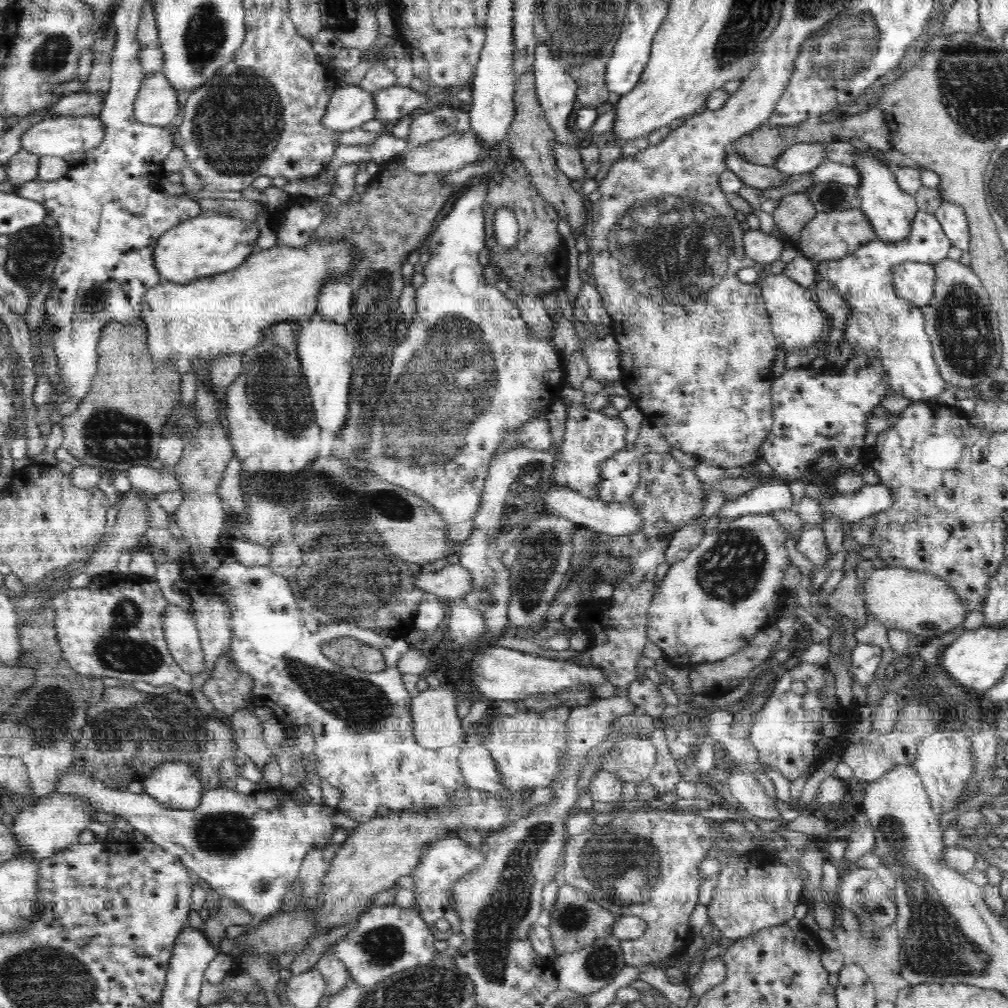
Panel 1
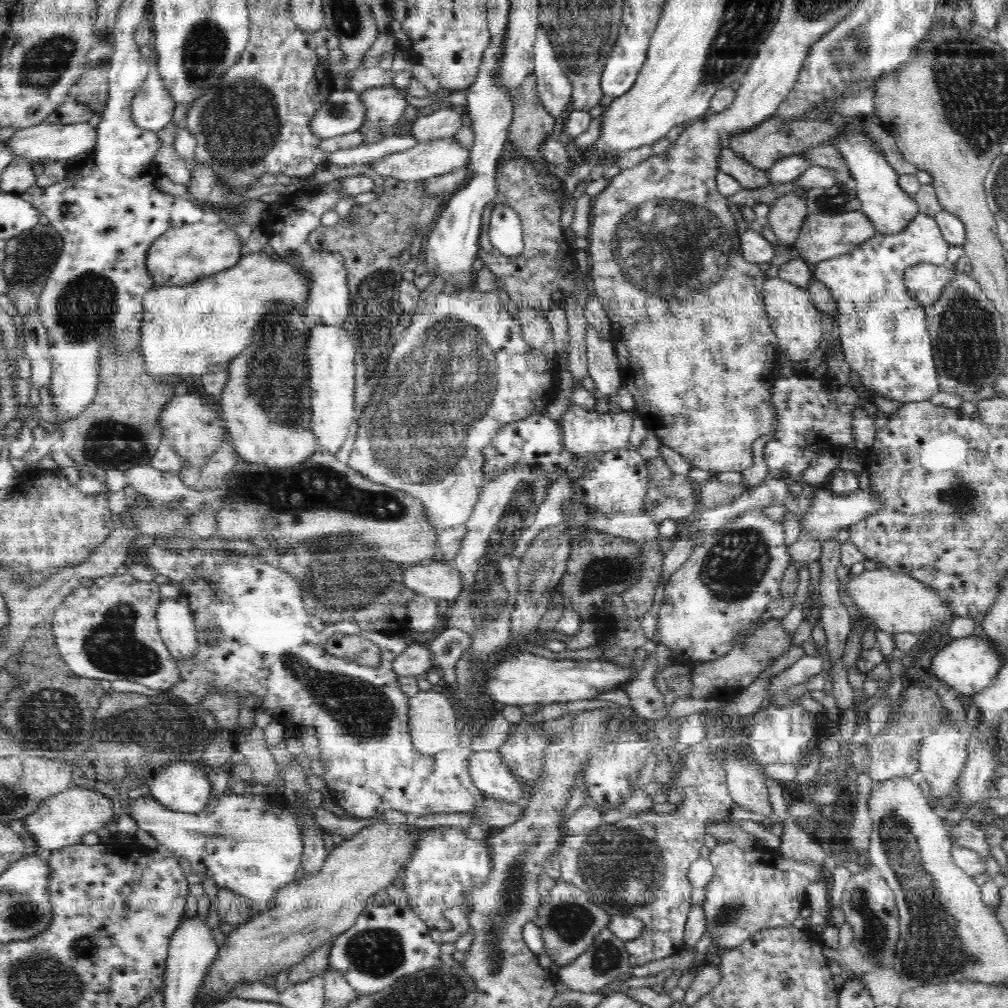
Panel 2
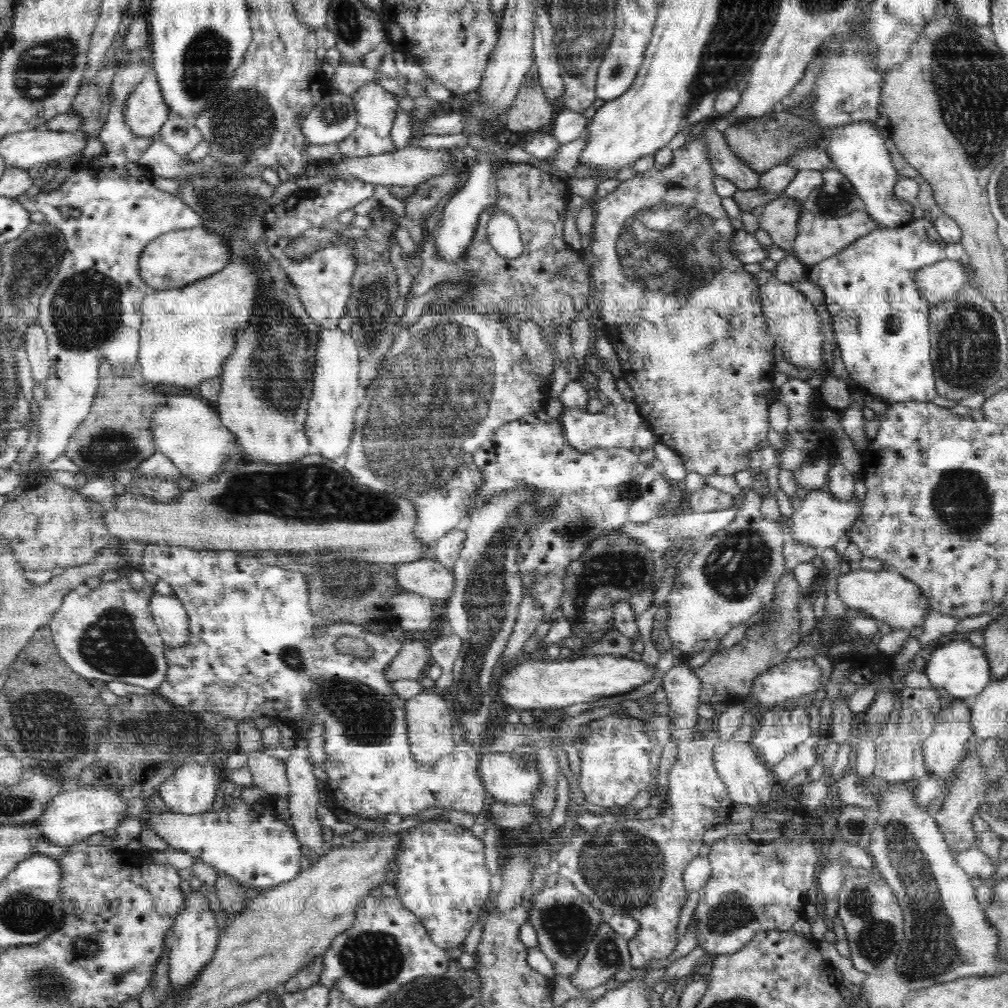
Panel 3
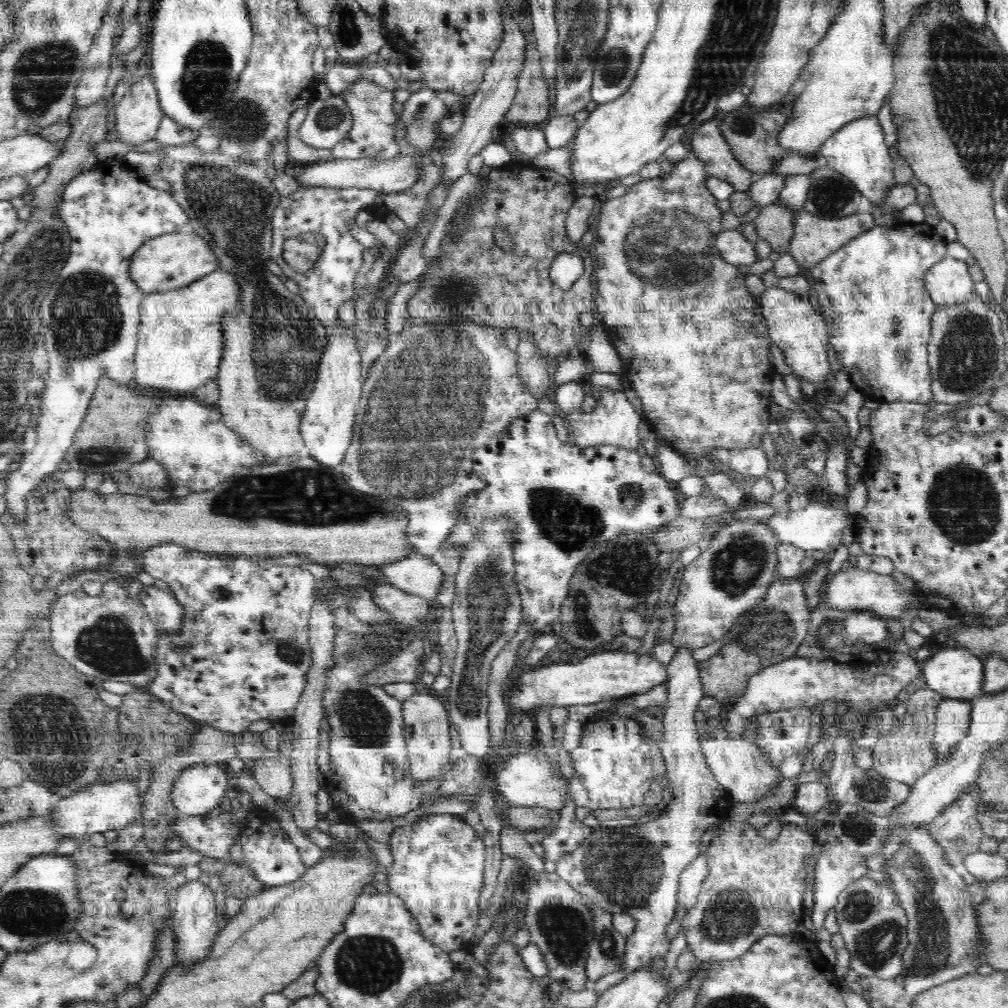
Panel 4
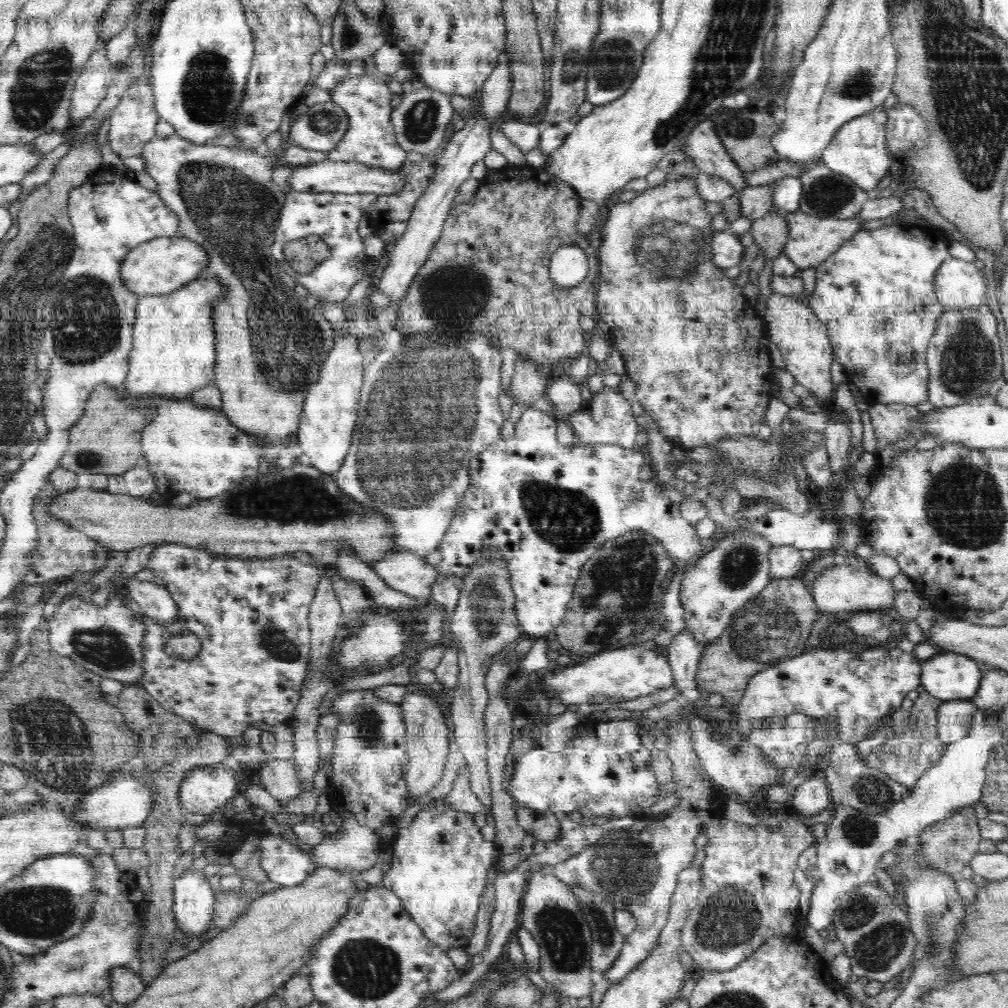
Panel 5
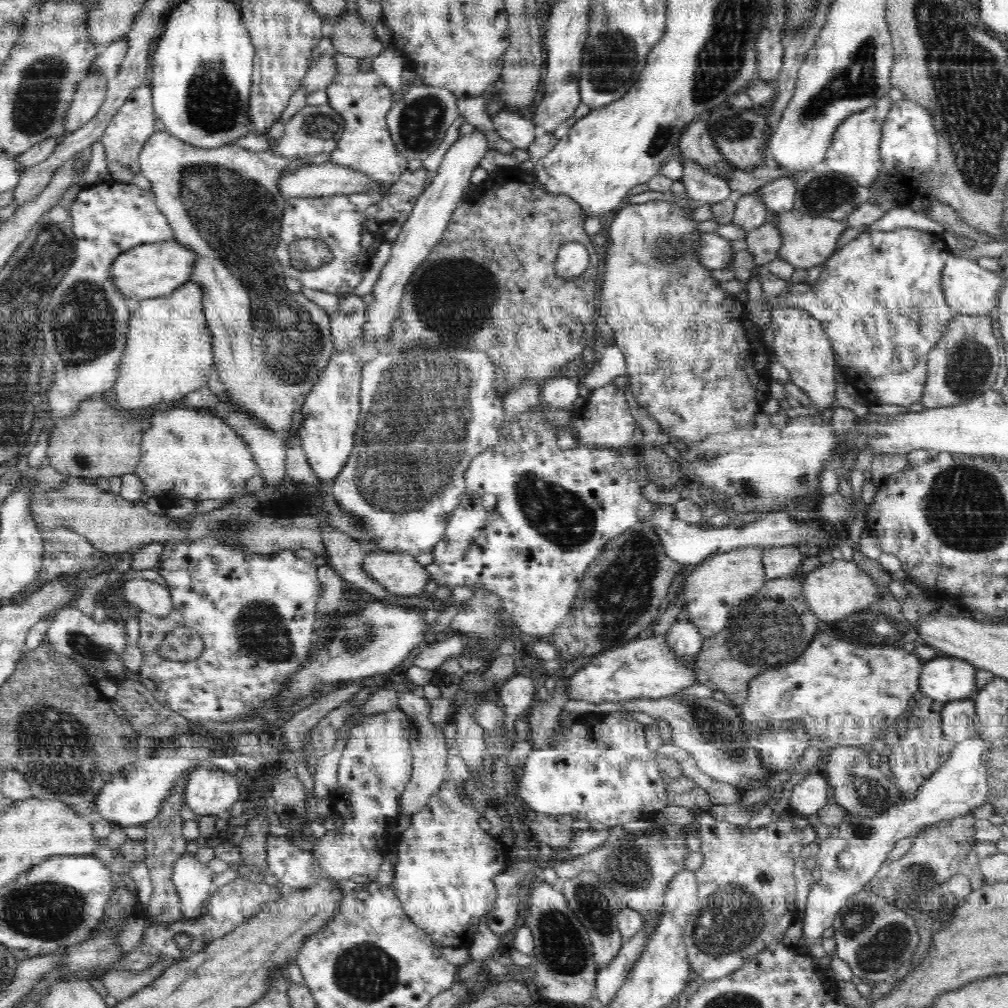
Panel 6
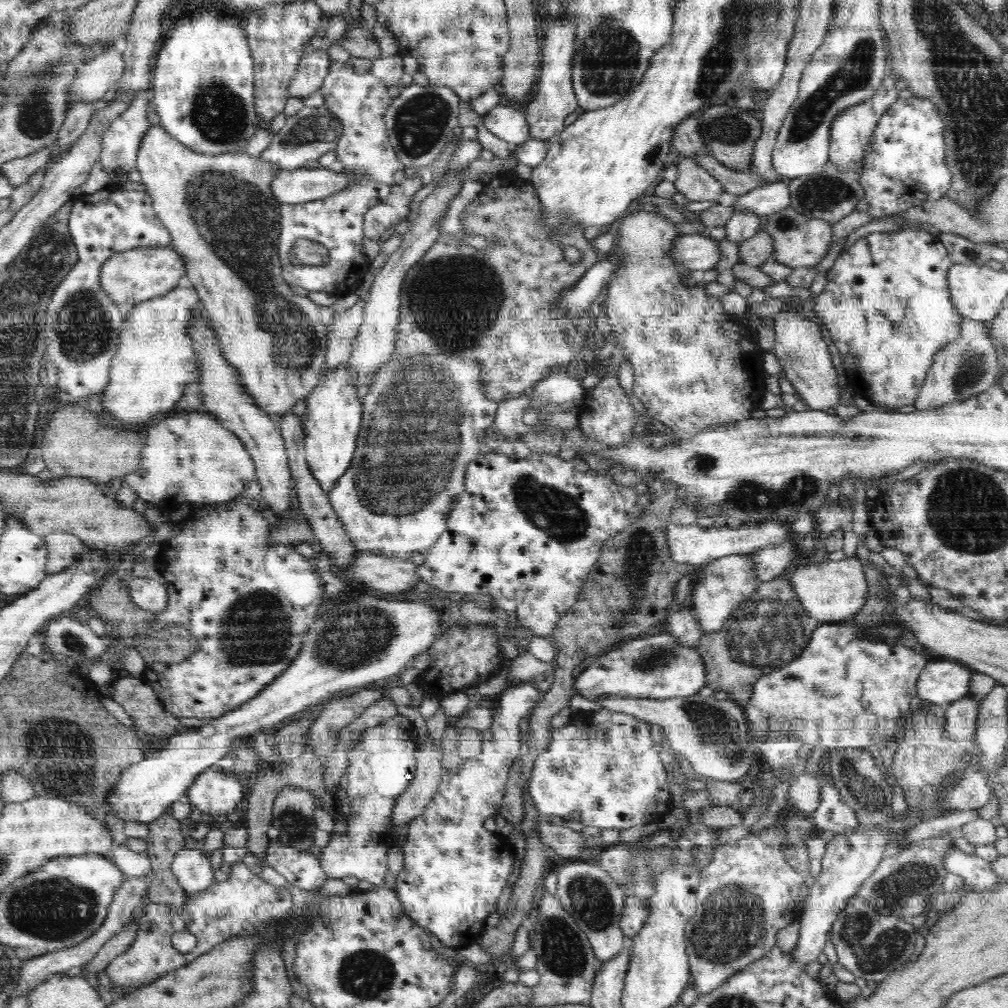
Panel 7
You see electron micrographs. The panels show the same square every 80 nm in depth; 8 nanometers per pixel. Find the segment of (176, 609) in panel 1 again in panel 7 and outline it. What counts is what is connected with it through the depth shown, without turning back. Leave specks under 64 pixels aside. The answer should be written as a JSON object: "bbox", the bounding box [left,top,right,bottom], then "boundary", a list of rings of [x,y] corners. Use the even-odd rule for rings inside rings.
{"bbox":[128,577,168,613],"boundary":[[[134,577],[130,581],[128,591],[132,602],[152,613],[162,612],[168,604],[167,588],[152,578]]]}

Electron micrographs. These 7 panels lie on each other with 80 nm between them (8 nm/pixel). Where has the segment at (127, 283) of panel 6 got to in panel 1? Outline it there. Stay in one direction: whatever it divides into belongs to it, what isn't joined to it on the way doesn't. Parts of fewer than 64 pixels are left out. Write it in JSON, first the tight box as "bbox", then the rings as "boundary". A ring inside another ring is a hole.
{"bbox":[153,215,260,284],"boundary":[[[220,215],[190,218],[168,230],[156,242],[153,261],[160,277],[159,282],[186,284],[196,279],[234,270],[258,249],[259,238],[260,231],[255,221],[242,221],[236,217]]]}

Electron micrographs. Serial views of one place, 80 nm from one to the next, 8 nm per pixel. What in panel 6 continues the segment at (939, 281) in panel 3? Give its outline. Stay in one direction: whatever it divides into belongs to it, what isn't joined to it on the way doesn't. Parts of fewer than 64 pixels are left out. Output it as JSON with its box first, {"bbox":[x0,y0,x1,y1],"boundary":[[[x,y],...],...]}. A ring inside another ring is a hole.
{"bbox":[940,254,1007,317],"boundary":[[[951,254],[942,270],[940,285],[944,289],[946,303],[958,314],[990,317],[992,308],[998,306],[1000,292],[1004,288],[1007,272],[990,271],[980,267],[977,261]]]}

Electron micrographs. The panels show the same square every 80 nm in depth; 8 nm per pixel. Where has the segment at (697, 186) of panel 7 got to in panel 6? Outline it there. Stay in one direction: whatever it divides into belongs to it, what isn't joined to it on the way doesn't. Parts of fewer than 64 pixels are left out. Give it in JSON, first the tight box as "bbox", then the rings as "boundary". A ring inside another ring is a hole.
{"bbox":[680,160,732,206],"boundary":[[[685,160],[684,174],[680,180],[686,187],[684,196],[699,204],[712,206],[728,199],[732,192],[722,177],[707,172],[704,167],[689,160]]]}

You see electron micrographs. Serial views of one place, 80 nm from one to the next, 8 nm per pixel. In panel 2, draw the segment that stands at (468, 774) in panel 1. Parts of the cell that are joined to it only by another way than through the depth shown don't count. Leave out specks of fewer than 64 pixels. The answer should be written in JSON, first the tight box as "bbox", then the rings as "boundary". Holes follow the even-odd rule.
{"bbox":[468,751,525,805],"boundary":[[[474,751],[468,770],[472,783],[492,799],[523,805],[525,784],[504,764],[497,751]]]}

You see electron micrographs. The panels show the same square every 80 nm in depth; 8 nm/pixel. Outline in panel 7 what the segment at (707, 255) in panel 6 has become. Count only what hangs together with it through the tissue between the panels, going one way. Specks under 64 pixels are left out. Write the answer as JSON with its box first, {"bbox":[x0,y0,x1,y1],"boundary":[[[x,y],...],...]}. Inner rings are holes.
{"bbox":[669,235,720,273],"boundary":[[[701,235],[680,236],[669,252],[673,264],[700,273],[714,269],[720,258],[720,242]]]}

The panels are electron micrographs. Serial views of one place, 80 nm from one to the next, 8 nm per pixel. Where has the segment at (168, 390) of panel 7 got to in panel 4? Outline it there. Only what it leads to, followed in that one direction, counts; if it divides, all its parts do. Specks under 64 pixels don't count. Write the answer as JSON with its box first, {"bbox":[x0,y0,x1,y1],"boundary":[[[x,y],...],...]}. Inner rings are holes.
{"bbox":[131,268,240,398],"boundary":[[[218,268],[178,289],[147,294],[140,304],[131,386],[158,388],[179,398],[215,380],[224,346],[221,319],[236,314],[238,302],[240,285],[235,274]]]}

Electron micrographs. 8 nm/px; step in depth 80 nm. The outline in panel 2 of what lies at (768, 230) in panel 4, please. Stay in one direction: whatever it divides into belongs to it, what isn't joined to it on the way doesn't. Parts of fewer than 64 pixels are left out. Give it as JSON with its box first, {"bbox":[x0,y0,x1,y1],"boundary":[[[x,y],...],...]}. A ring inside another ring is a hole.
{"bbox":[766,194,810,247],"boundary":[[[786,194],[769,207],[766,222],[776,235],[778,244],[792,247],[798,239],[803,220],[810,214],[804,196]]]}

